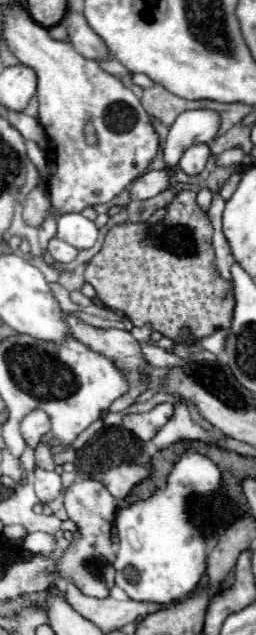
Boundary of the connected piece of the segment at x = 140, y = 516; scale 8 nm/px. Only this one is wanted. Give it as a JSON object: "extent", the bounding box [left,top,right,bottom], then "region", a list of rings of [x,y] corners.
{"extent":[110,451,218,607],"region":[[[186,451],[174,465],[166,489],[156,491],[146,501],[118,509],[110,533],[112,549],[116,553],[116,559],[112,563],[116,571],[114,585],[122,587],[134,601],[156,603],[164,607],[188,597],[200,583],[206,569],[206,539],[190,523],[186,499],[195,494],[200,497],[212,495],[218,489],[218,467],[208,457],[204,457],[202,467],[202,455]]]}

